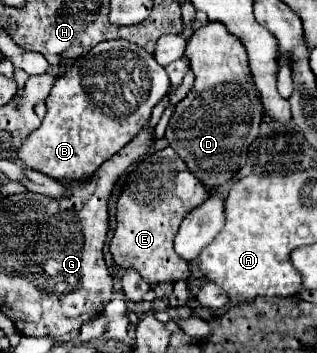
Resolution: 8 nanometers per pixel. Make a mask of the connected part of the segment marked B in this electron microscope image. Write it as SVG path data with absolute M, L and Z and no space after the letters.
M127 39L103 41L55 81L45 99L47 115L41 127L23 141L17 157L57 181L83 181L149 123L153 107L167 91L169 77L151 53Z

